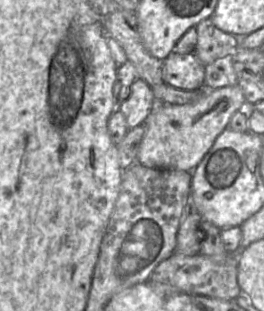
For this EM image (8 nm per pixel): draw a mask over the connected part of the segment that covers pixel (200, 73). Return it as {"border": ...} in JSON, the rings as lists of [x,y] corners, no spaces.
{"border":[[[172,52],[163,61],[163,82],[174,88],[195,91],[205,88],[205,65],[194,53]]]}

